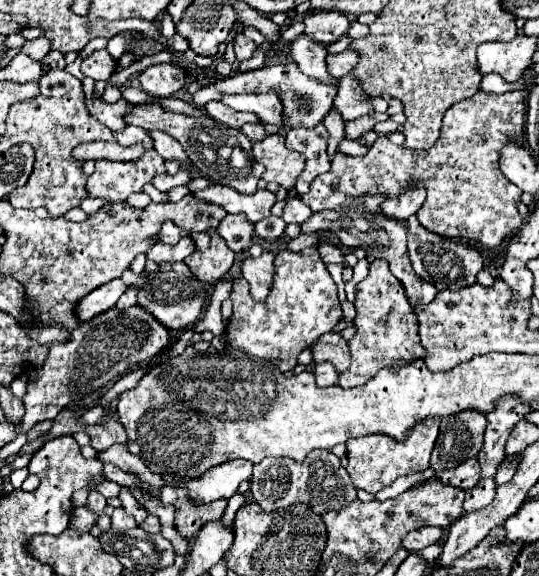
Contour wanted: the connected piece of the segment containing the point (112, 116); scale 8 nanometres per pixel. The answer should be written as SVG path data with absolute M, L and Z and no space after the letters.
M83 78L83 88L85 88L85 100L87 100L87 110L107 128L111 128L113 132L123 132L127 122L125 116L129 114L129 110L133 108L131 102L127 102L125 98L121 98L115 104L103 104L101 100L91 100L93 98L93 80L89 82L89 78Z

